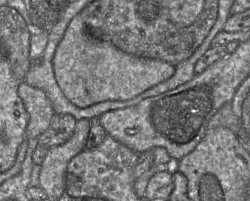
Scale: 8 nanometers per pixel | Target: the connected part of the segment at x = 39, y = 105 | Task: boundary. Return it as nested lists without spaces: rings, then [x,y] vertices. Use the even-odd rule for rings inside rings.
[[[25,81],[19,83],[18,94],[29,114],[25,139],[38,138],[50,127],[51,119],[55,113],[52,103],[41,89],[32,87]]]

